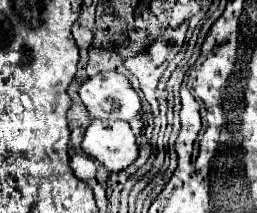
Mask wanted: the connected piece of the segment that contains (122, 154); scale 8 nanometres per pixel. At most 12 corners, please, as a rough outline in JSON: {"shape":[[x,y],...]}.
{"shape":[[92,119],[82,151],[110,171],[138,157],[126,121]]}

